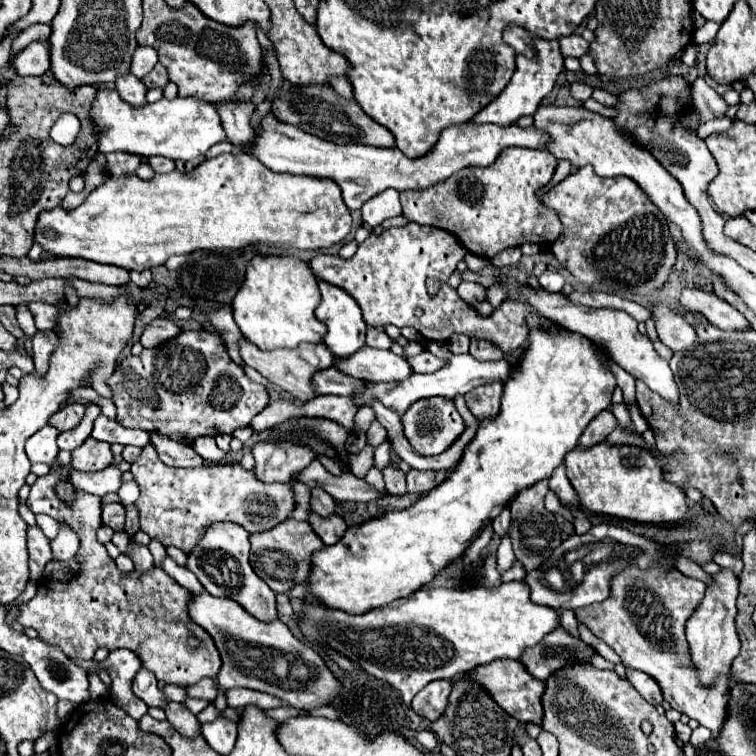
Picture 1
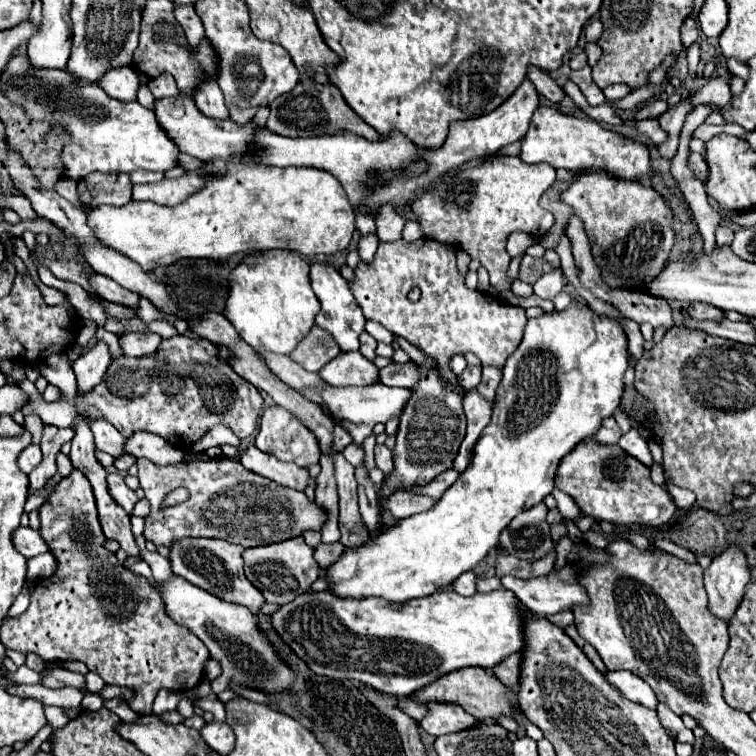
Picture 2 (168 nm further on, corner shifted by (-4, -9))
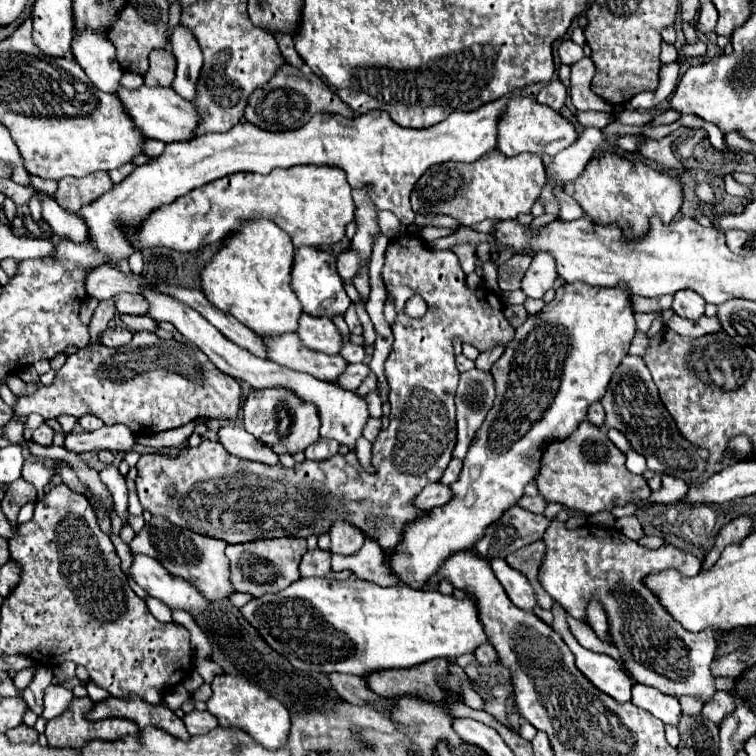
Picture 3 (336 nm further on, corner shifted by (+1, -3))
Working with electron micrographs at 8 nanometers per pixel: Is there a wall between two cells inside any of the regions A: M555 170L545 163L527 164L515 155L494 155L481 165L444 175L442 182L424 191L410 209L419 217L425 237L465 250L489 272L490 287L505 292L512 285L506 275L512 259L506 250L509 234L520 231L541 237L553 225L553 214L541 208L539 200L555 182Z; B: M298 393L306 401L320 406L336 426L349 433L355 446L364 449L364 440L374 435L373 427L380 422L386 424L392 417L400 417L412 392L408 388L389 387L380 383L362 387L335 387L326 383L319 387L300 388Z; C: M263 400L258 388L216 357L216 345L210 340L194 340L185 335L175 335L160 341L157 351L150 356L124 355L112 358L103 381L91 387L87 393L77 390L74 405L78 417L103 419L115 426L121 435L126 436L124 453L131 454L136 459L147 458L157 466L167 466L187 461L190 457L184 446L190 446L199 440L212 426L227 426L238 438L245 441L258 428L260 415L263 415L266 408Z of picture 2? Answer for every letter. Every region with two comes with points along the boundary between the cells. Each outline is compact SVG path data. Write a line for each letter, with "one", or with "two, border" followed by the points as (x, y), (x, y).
A: one
B: one
C: two, border (126, 437), (135, 431), (141, 430), (155, 433), (172, 445), (183, 447)

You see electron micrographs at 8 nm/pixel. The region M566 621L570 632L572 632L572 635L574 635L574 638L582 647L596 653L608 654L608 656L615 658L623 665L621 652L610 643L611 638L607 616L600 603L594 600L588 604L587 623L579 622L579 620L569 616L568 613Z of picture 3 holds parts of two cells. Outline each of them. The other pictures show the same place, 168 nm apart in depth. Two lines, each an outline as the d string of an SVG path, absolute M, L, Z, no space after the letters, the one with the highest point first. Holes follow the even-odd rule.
M596 600L590 601L587 608L587 623L594 630L598 639L611 641L607 616L600 603Z
M568 613L566 621L570 632L572 632L572 635L574 635L574 638L576 638L577 642L579 642L582 647L596 653L608 654L608 656L615 658L621 665L623 665L621 652L613 647L609 641L598 639L598 636L595 635L594 630L590 628L588 623L579 622L579 620L569 616Z

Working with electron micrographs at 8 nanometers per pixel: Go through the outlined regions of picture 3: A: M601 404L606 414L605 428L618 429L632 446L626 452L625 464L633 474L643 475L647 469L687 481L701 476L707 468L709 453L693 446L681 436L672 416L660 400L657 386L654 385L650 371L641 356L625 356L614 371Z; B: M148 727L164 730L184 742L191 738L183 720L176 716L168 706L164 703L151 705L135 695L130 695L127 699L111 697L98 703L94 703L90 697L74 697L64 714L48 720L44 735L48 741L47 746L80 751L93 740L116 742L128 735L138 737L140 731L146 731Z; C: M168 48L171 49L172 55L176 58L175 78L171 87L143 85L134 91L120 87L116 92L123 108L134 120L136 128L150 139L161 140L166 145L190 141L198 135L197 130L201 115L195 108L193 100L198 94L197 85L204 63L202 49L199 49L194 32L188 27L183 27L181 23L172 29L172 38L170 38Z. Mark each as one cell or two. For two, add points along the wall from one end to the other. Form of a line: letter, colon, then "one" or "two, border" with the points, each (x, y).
A: two, border (631, 448), (645, 459), (647, 468)
B: two, border (95, 703), (85, 716), (88, 719), (122, 717), (130, 719), (140, 730)
C: two, border (171, 86), (178, 94), (192, 101)

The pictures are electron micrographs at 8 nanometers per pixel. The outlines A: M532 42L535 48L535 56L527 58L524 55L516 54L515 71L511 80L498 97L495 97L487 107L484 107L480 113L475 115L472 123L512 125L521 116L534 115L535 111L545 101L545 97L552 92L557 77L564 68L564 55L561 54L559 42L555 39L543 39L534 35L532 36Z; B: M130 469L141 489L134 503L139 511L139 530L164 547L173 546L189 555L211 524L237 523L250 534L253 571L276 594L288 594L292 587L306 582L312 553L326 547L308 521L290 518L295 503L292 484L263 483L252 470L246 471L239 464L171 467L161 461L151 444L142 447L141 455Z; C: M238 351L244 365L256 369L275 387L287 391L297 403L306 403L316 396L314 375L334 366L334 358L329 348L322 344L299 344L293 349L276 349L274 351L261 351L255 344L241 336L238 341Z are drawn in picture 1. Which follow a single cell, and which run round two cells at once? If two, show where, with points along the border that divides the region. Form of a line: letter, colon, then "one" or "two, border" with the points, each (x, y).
A: one
B: two, border (289, 518), (283, 519), (271, 528), (250, 534)
C: one

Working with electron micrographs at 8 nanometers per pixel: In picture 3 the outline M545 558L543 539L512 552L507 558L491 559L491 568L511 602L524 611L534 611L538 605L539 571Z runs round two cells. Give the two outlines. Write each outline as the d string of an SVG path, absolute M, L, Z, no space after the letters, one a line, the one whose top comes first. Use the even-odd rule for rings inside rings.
M543 539L533 542L528 546L512 552L505 562L518 572L524 573L528 577L528 581L533 584L533 587L540 589L539 571L542 561L545 558L545 542Z
M491 559L491 568L511 602L524 611L534 611L538 605L537 588L528 581L524 573L518 572L505 562L505 559Z

